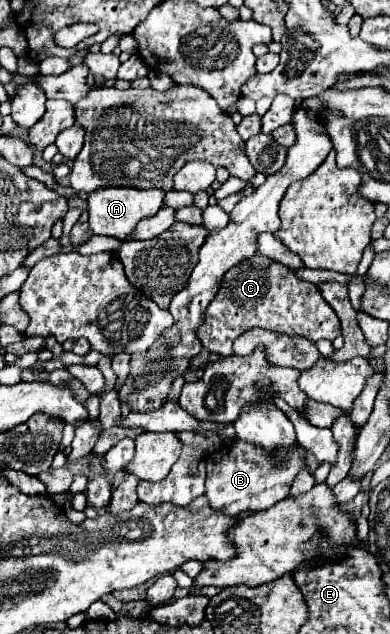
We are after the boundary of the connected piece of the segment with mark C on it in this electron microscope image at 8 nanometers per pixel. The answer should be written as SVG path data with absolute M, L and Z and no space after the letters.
M255 254L231 268L223 278L219 294L205 312L203 328L197 332L201 344L213 354L229 356L233 354L233 340L253 326L285 334L299 334L311 342L321 338L335 340L341 334L339 318L335 316L335 310L323 300L319 286L299 280L293 272L287 270L287 266L275 260L267 260L267 256L261 254Z

